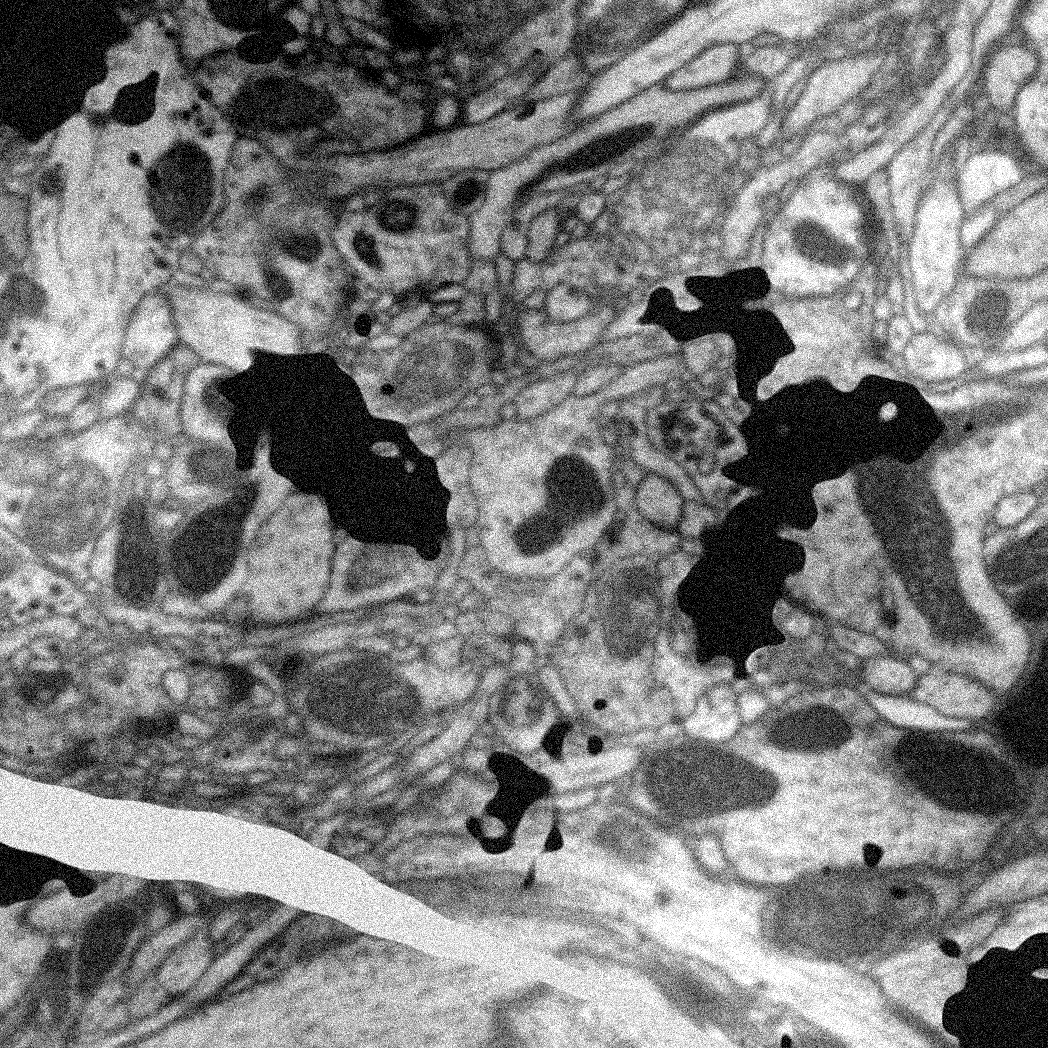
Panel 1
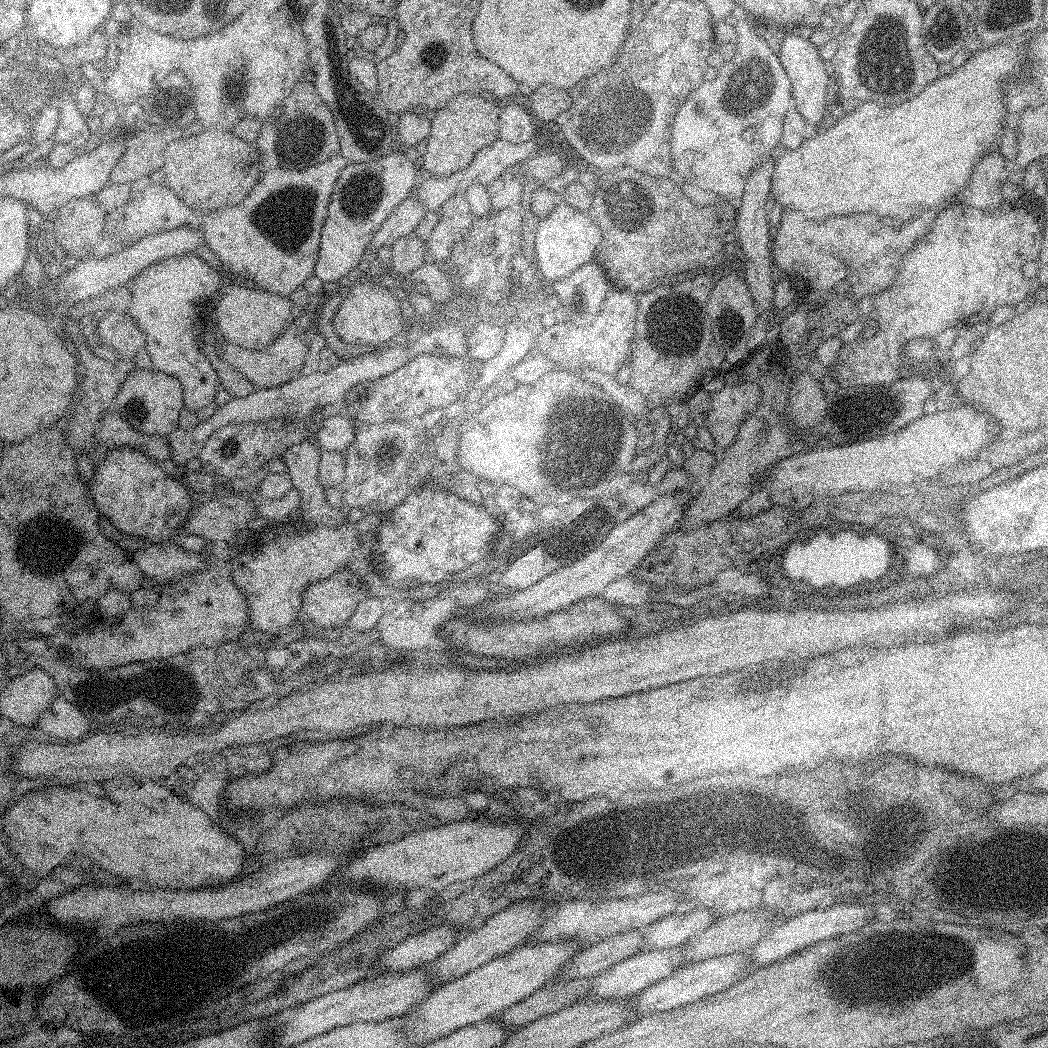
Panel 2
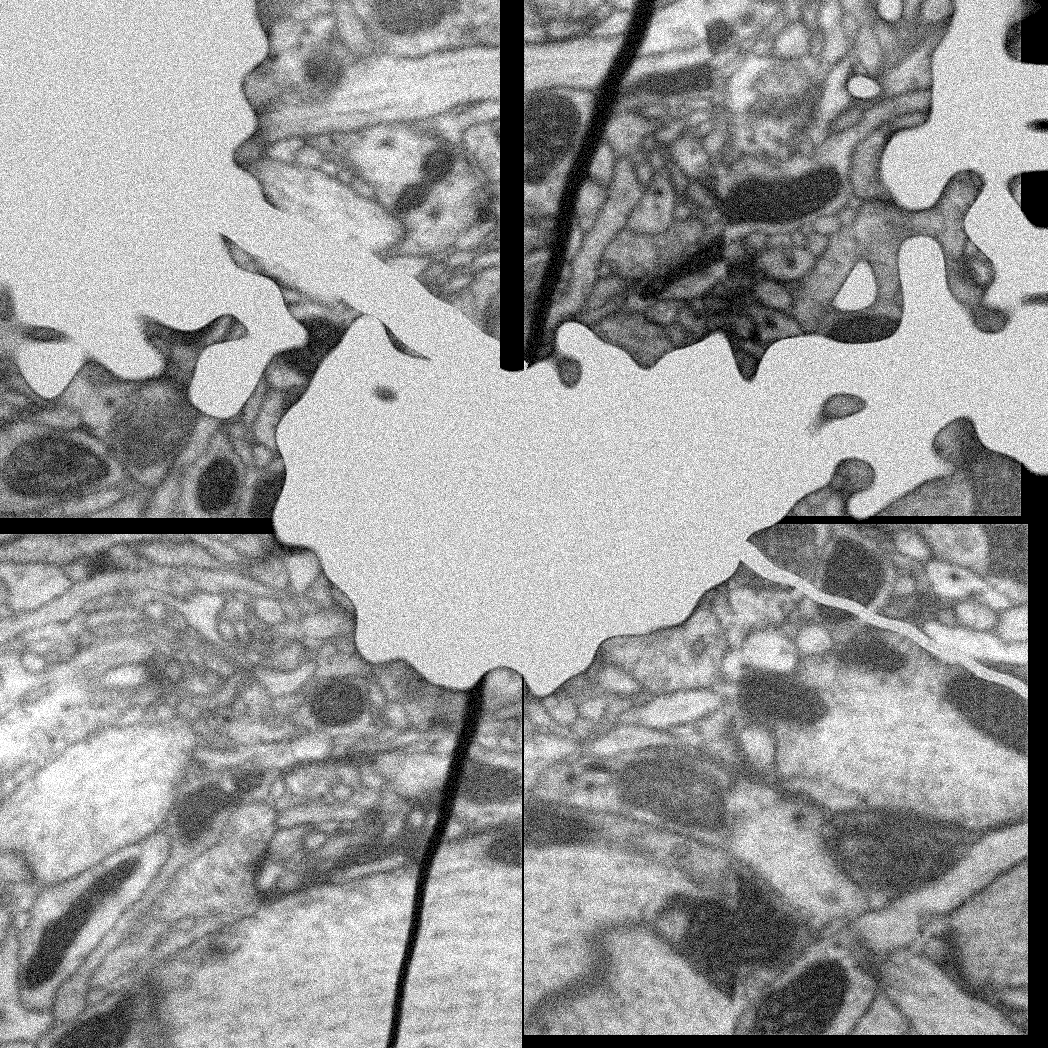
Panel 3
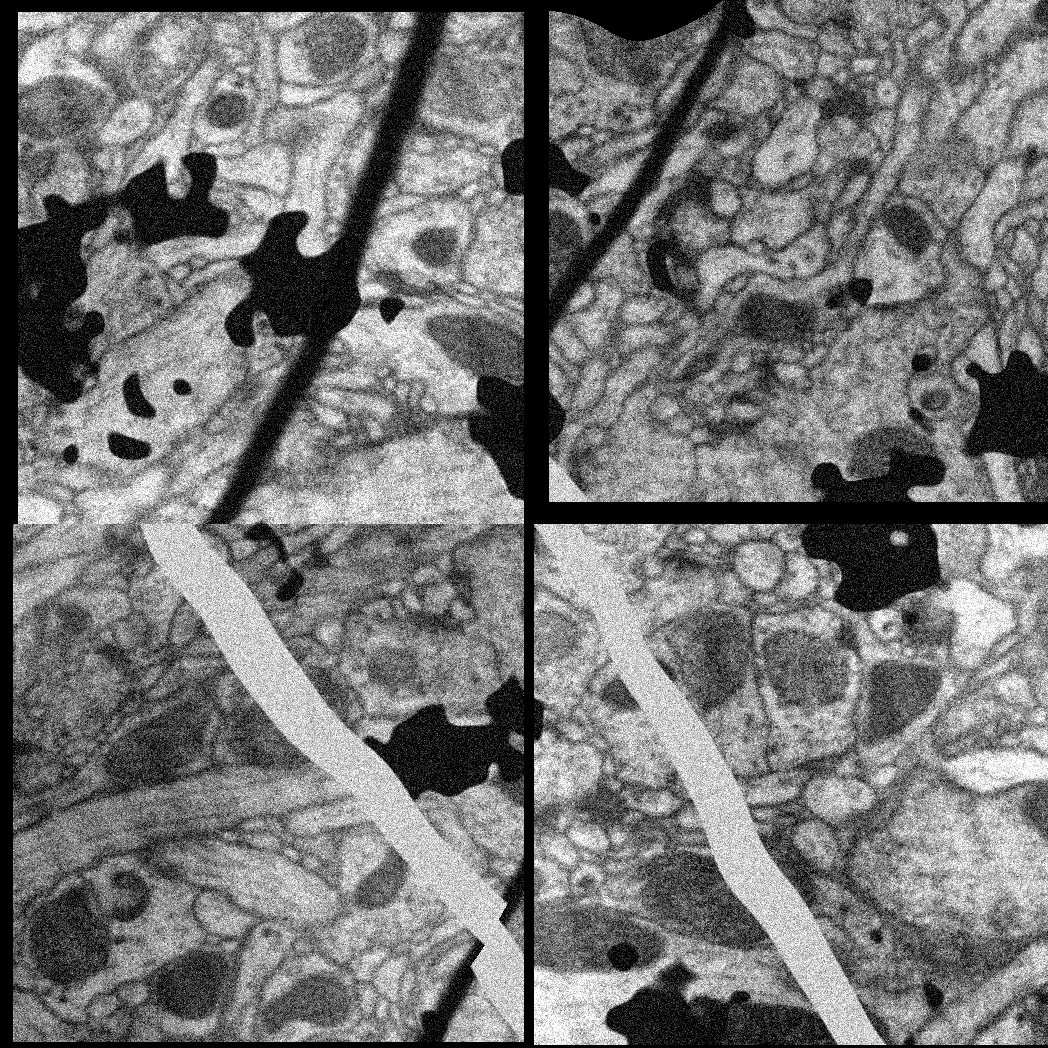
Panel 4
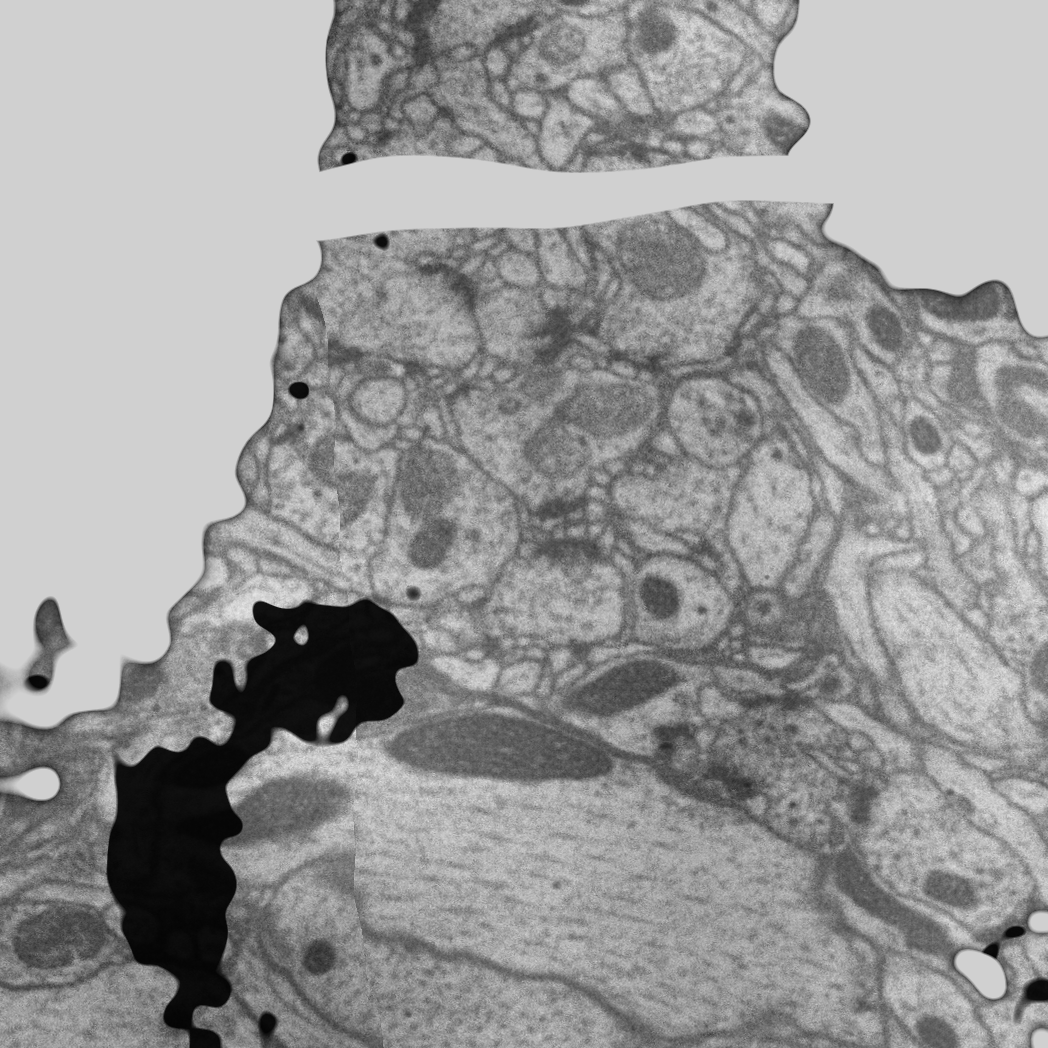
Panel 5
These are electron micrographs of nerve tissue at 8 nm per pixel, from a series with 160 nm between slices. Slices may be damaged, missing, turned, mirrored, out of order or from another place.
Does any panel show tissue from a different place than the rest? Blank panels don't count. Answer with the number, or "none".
2

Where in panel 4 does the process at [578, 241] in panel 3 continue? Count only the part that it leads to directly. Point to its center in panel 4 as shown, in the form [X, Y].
[560, 333]

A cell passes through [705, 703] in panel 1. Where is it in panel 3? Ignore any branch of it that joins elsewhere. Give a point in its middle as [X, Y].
[769, 650]

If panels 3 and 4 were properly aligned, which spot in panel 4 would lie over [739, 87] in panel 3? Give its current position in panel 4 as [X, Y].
[749, 206]

